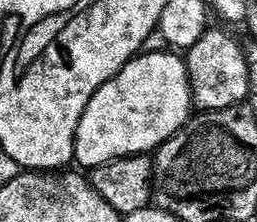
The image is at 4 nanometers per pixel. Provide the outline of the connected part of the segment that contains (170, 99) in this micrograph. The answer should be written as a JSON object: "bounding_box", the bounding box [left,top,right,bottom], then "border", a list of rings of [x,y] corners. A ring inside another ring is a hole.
{"bounding_box":[77,52,191,170],"border":[[[149,52],[146,56],[138,55],[128,64],[123,65],[116,76],[106,80],[96,92],[88,97],[84,105],[85,113],[77,124],[77,160],[85,167],[85,170],[99,168],[112,160],[123,160],[152,153],[189,123],[191,85],[187,75],[187,66],[182,57],[181,60],[177,57],[180,55],[171,55],[175,56],[168,56],[165,52]]]}

